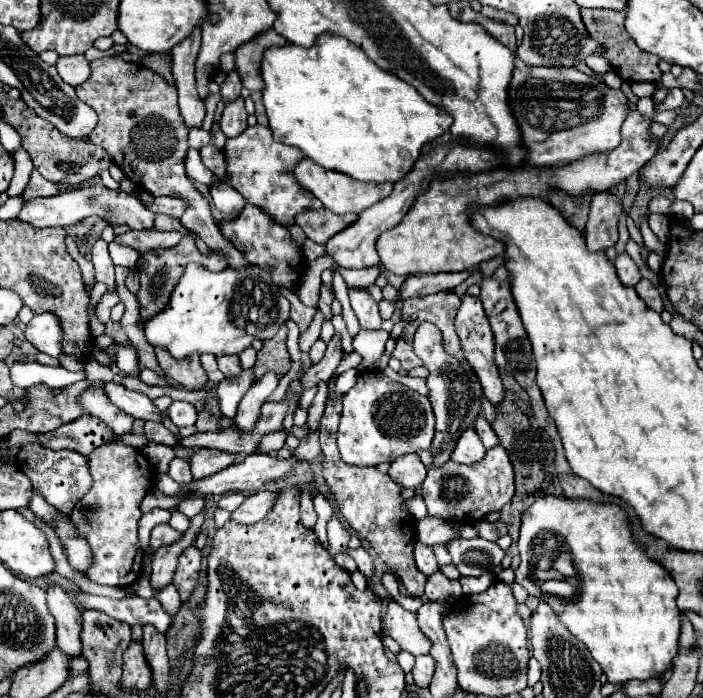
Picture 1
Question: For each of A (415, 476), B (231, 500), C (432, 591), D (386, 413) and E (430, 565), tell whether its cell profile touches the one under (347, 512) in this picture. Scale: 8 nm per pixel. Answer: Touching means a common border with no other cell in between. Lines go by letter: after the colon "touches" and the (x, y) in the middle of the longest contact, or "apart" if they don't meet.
A: touches (395, 480)
B: apart
C: touches (424, 587)
D: touches (337, 447)
E: touches (414, 562)

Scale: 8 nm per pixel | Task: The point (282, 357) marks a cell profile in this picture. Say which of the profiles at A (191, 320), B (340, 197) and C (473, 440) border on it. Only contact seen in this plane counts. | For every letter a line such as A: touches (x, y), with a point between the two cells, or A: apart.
A: touches (276, 333)
B: apart
C: apart

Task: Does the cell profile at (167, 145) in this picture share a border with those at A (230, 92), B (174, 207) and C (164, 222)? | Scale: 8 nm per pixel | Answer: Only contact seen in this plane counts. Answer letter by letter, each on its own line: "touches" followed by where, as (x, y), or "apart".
A: apart
B: touches (177, 198)
C: touches (184, 226)

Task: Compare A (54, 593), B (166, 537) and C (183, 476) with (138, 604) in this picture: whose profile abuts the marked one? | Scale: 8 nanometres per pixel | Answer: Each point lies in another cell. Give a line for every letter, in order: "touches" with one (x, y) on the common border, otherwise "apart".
A: touches (78, 606)
B: apart
C: apart

